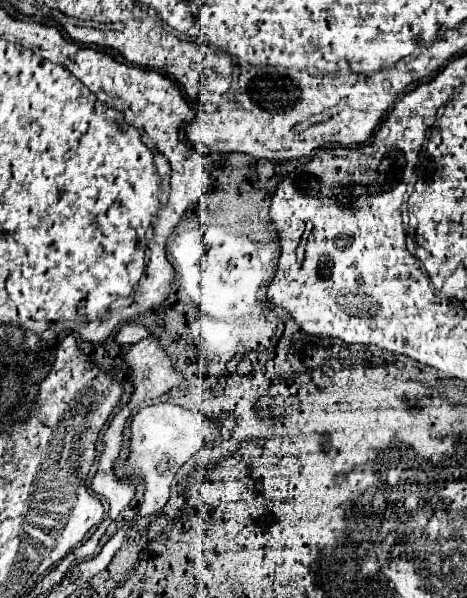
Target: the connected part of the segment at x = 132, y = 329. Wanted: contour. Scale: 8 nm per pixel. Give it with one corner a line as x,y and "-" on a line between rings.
128,323
128,325
124,325
118,331
116,341
120,345
134,345
134,343
138,343
144,337
148,337
148,329
144,325
140,325
140,323

